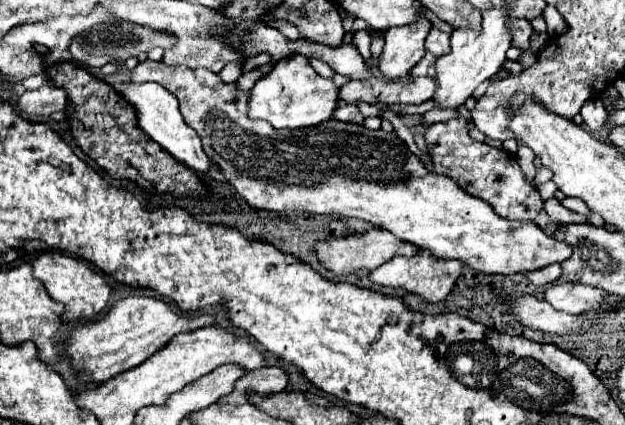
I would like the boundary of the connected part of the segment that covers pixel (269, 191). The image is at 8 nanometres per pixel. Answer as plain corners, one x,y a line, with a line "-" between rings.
145,60
145,62
139,62
135,66
135,70
131,72
131,82
157,82
161,84
163,88
167,88
171,94
177,96
179,100
179,110
185,118
185,122
199,134
201,142
203,142
203,150
205,154
221,168
225,180
249,202
249,206
253,208
263,208
263,210
271,210
271,212
279,212
279,214
289,214
289,212
311,212
311,214
337,214
337,216
345,216
345,218
361,218
361,220
367,220
371,222
373,226
377,228
385,228
389,230
391,234
395,234
397,238
409,242
409,244
415,244
417,248
423,248
423,250
429,250
435,258
441,258
441,260
461,260
465,262
467,266
475,268
477,272
483,272
483,274
499,274
499,276
511,276
511,274
527,274
527,272
533,272
533,270
541,270
549,264
555,264
555,262
563,262
571,256
573,248
567,244
567,242
559,242
551,236
547,236
537,224
533,222
521,222
521,220
505,220
501,216
497,216
493,212
493,208
483,202
483,200
477,200
469,194
465,194
451,178
447,176
441,176
441,174
433,174
433,172
427,172
423,162
411,154
405,146
405,142
395,134
395,132
385,132
385,130
367,130
365,126
357,126
357,124
349,124
349,122
337,122
335,118
329,118
317,126
311,126
311,128
301,128
301,130
277,130
273,128
269,122
263,122
263,120
249,120
247,118
247,92
241,92
235,84
225,84
221,82
219,74
213,74
209,72
207,68
197,68
197,70
189,70
185,66
165,66
163,62
153,62
153,60

